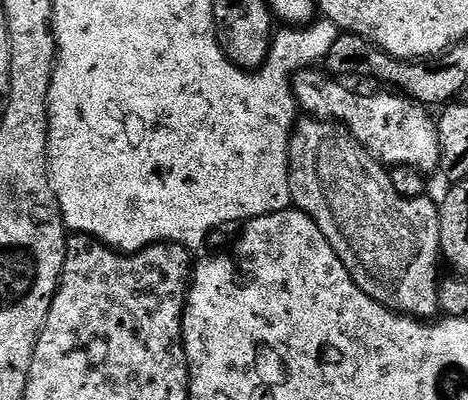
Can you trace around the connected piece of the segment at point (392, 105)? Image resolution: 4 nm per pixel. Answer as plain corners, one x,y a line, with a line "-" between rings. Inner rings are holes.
316,66
293,75
293,95
306,116
328,119
347,128
369,152
390,168
413,167
422,173
436,172
441,161
439,137
434,116
422,104
400,93
360,95
344,87
340,78

